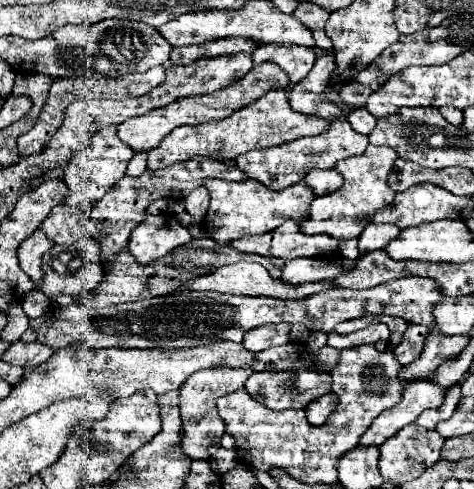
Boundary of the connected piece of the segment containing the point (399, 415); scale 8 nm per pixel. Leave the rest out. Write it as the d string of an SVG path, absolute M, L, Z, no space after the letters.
M410 381L410 385L404 385L402 401L374 419L370 429L360 437L360 445L382 445L404 425L414 423L422 411L440 407L444 395L446 389L440 389L428 381Z

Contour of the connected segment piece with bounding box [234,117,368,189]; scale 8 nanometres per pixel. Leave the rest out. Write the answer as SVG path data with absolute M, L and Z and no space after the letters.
M342 117L342 119L334 119L330 129L322 135L300 137L296 141L290 141L290 143L284 143L284 145L278 145L272 149L250 151L250 153L244 153L242 157L236 157L234 163L242 173L246 173L246 177L252 177L264 185L270 185L272 189L284 189L288 185L298 183L310 169L314 169L314 167L332 169L336 165L336 161L362 153L366 149L366 145L368 145L366 135L354 133L350 123Z

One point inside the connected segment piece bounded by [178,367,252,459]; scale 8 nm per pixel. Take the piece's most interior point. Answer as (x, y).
(202, 428)

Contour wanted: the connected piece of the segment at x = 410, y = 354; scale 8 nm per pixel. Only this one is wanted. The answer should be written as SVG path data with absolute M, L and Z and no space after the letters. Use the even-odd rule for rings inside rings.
M408 325L406 333L402 335L400 345L396 347L396 359L402 365L416 361L418 355L422 353L422 345L424 345L424 339L428 333L430 333L430 329L424 325Z

